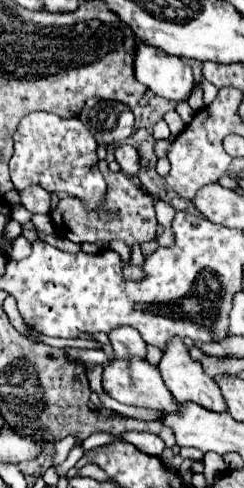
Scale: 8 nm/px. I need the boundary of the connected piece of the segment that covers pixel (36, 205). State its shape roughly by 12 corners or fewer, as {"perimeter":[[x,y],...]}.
{"perimeter":[[41,187],[21,191],[27,211],[49,213],[51,193]]}

